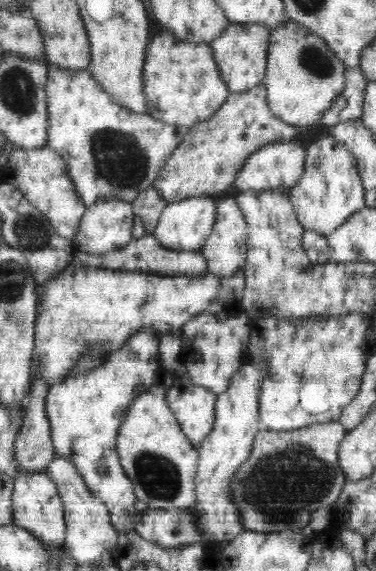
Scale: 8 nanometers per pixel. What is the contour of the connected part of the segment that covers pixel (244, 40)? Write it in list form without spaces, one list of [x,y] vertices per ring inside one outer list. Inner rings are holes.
[[[233,23],[210,42],[213,59],[230,93],[248,91],[265,79],[269,34],[271,28],[259,23]]]

